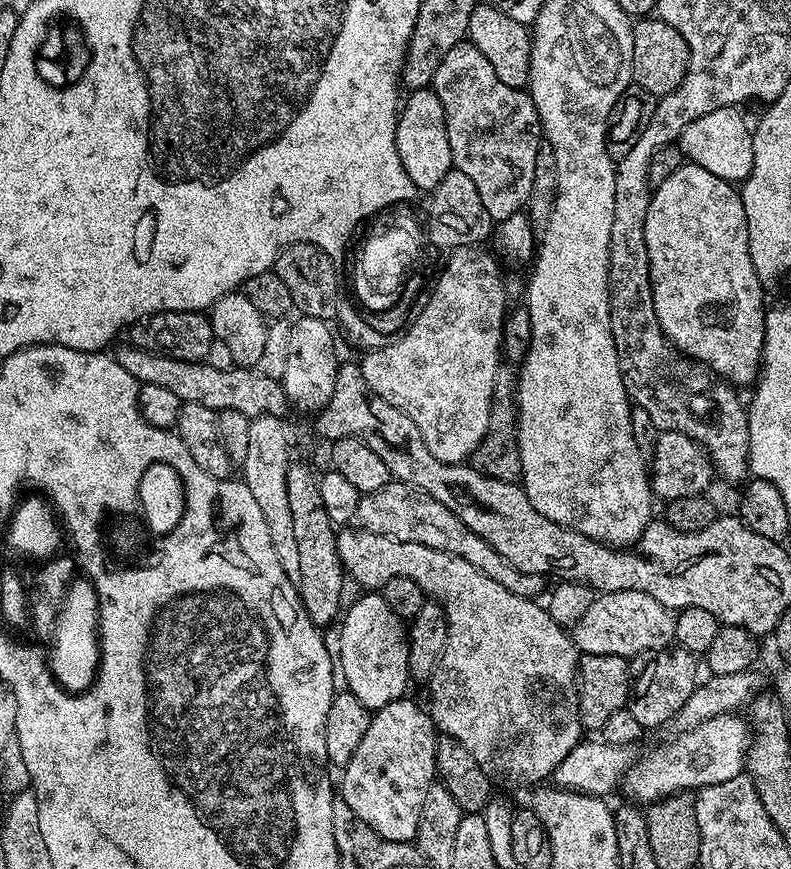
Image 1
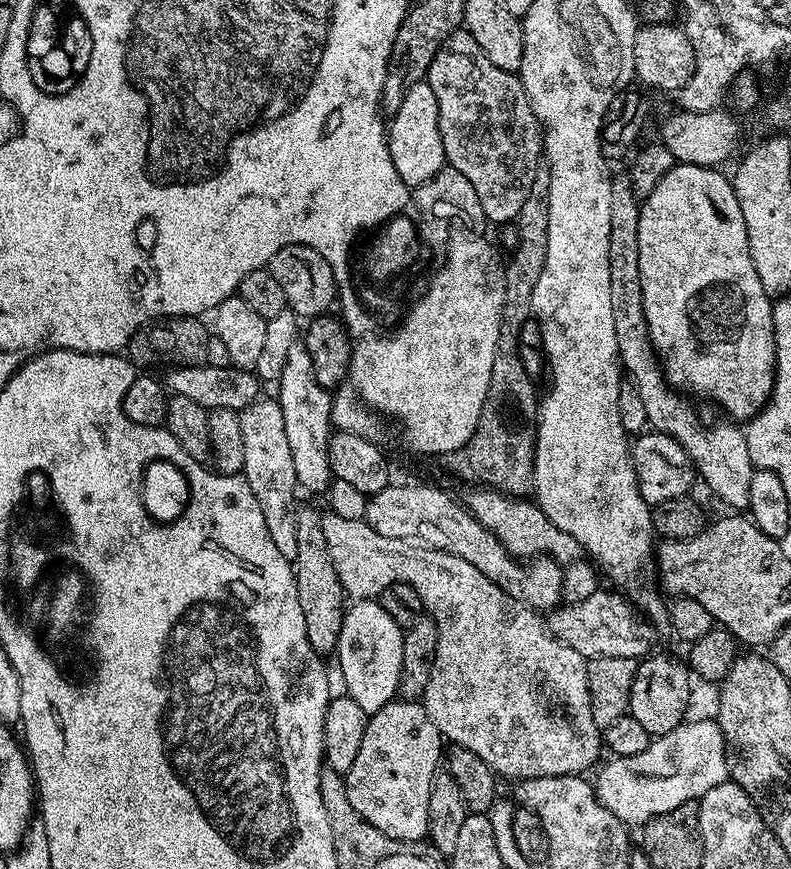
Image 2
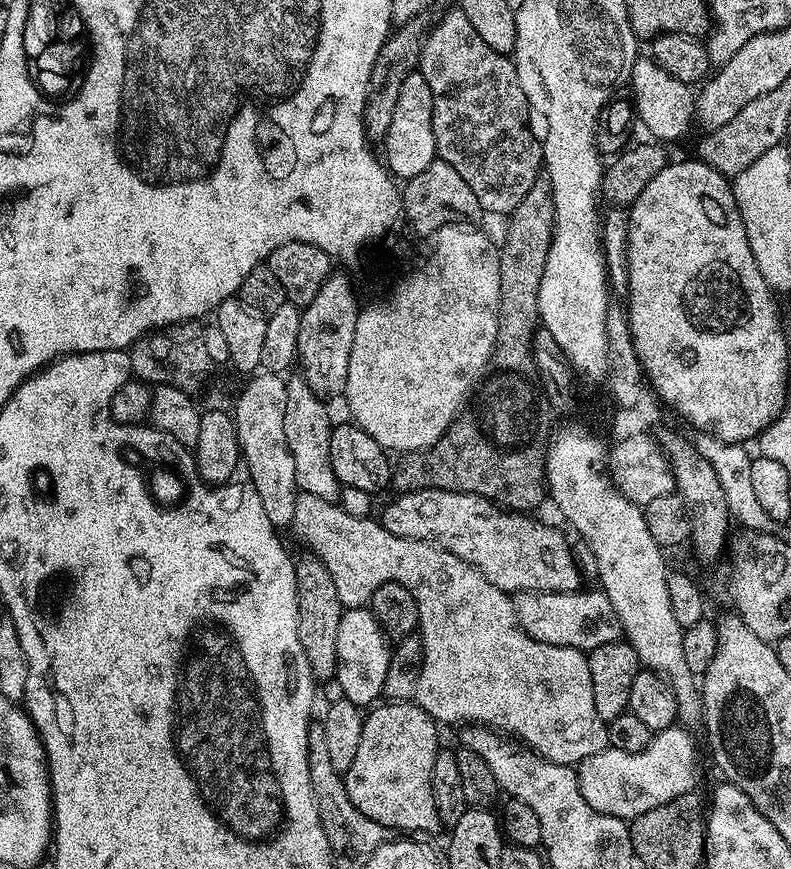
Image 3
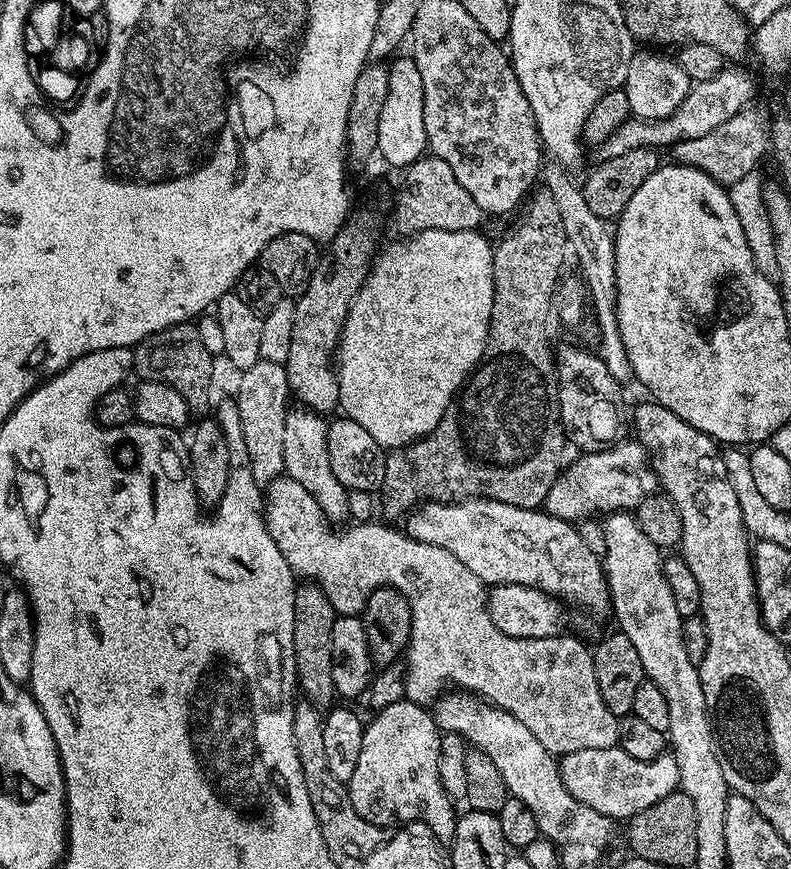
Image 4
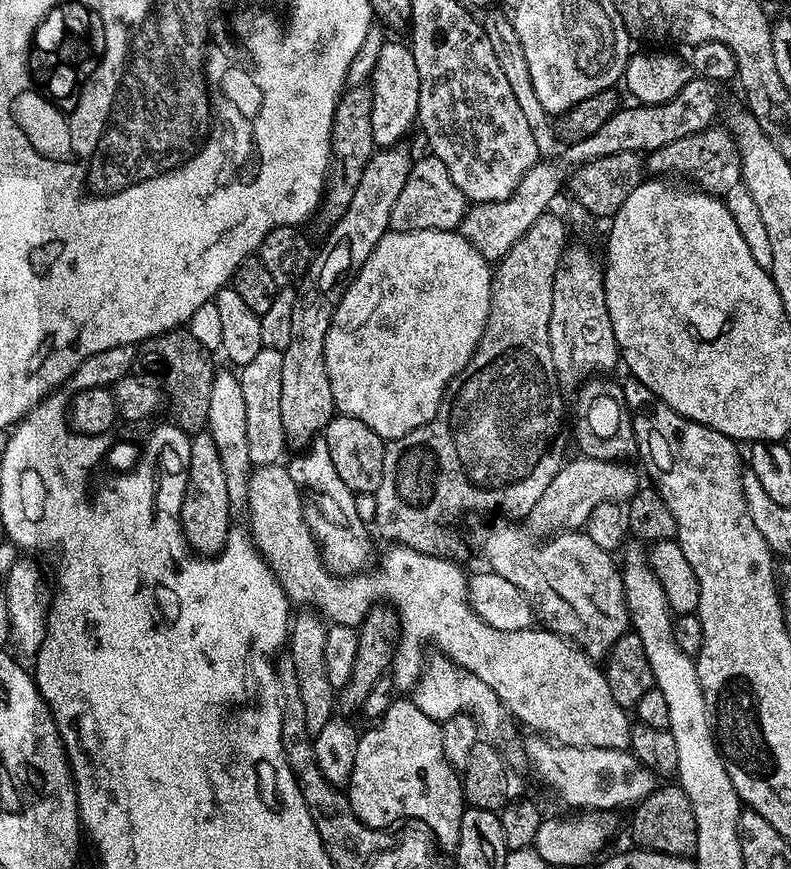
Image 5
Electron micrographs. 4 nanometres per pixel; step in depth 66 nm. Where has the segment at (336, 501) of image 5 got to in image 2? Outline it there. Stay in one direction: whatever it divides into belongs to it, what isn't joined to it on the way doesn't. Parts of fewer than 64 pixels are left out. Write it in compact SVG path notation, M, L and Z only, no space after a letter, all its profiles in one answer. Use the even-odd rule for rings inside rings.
M303 342L290 346L286 357L286 366L278 381L280 393L278 399L282 406L282 419L286 426L286 439L290 446L290 455L294 457L296 483L308 492L327 493L334 477L330 470L328 439L332 437L332 397L333 393L323 388L314 378L314 362L310 350Z

